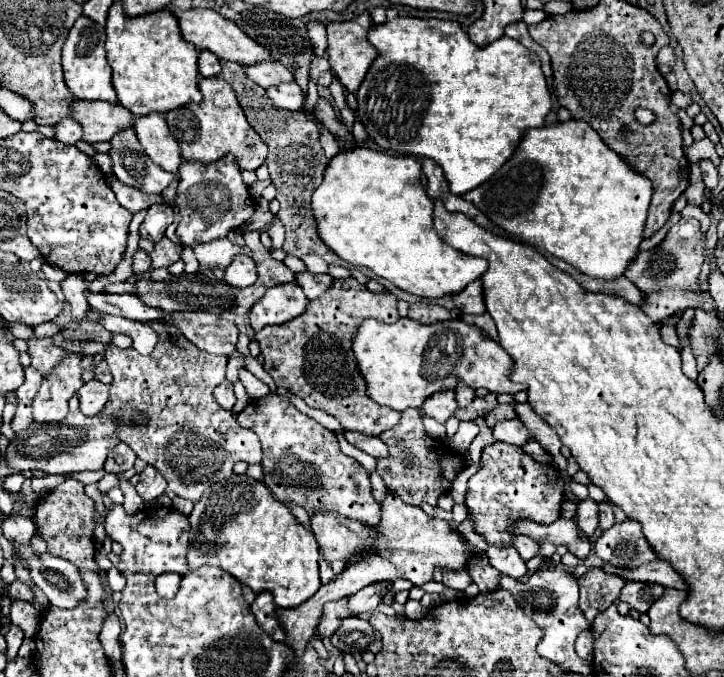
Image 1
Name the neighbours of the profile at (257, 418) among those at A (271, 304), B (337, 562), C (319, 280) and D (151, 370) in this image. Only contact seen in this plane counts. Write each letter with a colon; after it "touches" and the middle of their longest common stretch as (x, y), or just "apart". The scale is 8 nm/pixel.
A: apart
B: touches (337, 513)
C: apart
D: touches (252, 432)

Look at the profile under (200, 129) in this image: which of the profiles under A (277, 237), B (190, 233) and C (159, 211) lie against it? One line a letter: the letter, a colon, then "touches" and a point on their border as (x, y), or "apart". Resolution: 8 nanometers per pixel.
A: apart
B: touches (217, 160)
C: apart

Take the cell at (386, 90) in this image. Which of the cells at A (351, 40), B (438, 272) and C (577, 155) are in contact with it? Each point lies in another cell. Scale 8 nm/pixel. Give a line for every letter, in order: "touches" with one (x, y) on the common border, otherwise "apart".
A: touches (372, 61)
B: touches (407, 154)
C: touches (506, 161)

